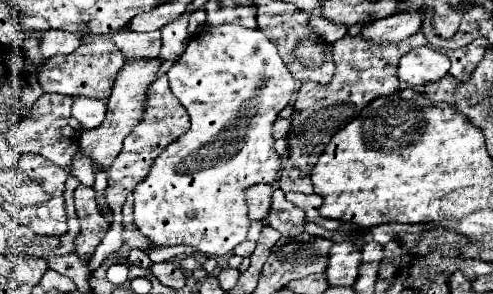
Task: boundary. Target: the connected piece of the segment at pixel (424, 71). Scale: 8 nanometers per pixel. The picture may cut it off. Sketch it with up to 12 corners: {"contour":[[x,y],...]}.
{"contour":[[415,48],[399,62],[399,80],[425,86],[449,74],[433,48]]}

